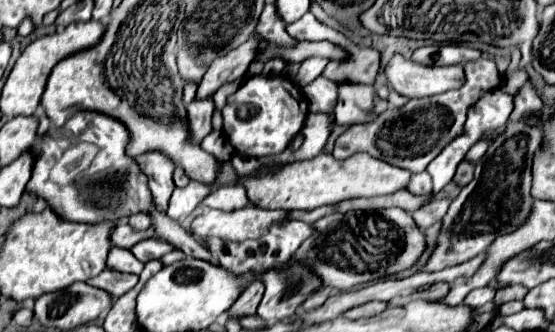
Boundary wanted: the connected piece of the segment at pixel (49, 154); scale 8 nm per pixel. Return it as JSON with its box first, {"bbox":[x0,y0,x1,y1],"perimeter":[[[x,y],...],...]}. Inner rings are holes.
{"bbox":[26,111,216,263],"perimeter":[[[80,111],[74,117],[70,117],[58,133],[50,131],[48,135],[40,137],[40,141],[36,141],[36,145],[32,147],[36,151],[36,165],[34,165],[34,171],[32,171],[32,179],[26,185],[26,191],[42,197],[50,207],[56,209],[56,213],[62,219],[76,221],[76,223],[94,225],[94,223],[108,221],[108,219],[112,219],[112,221],[128,219],[130,215],[134,215],[138,211],[148,211],[152,221],[154,221],[154,229],[156,229],[158,237],[172,243],[186,257],[216,263],[216,259],[210,255],[210,251],[204,245],[194,241],[194,237],[186,229],[182,229],[174,219],[170,219],[166,213],[160,213],[154,207],[150,189],[146,185],[146,177],[138,169],[136,161],[132,157],[128,157],[126,151],[124,151],[128,141],[130,141],[128,129],[120,121],[110,119],[108,115],[102,115],[102,113],[96,113],[96,111]],[[76,143],[92,143],[92,145],[98,147],[98,153],[94,155],[90,167],[82,171],[80,185],[76,187],[78,191],[62,191],[58,185],[52,187],[52,183],[50,183],[52,163],[56,163],[56,159],[60,159],[62,151],[66,151],[68,147],[72,147]]]}

